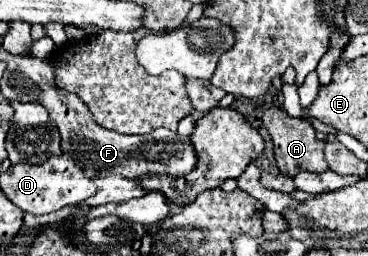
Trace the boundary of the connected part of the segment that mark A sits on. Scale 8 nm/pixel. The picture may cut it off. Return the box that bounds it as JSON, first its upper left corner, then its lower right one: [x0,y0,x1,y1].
[261,107,327,177]

